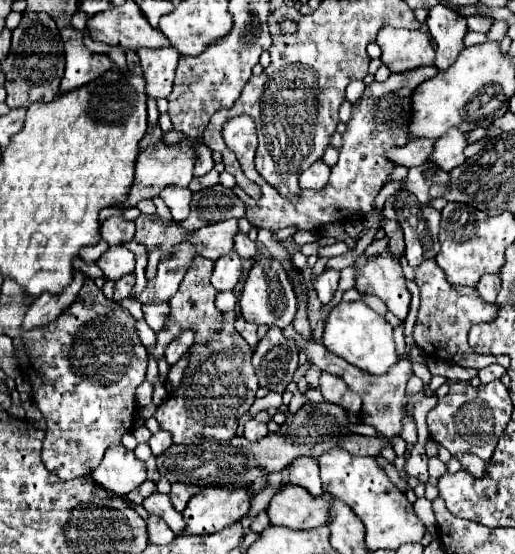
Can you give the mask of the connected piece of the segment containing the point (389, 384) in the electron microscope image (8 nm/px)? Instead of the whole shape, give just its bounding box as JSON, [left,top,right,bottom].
[284,325,410,437]

